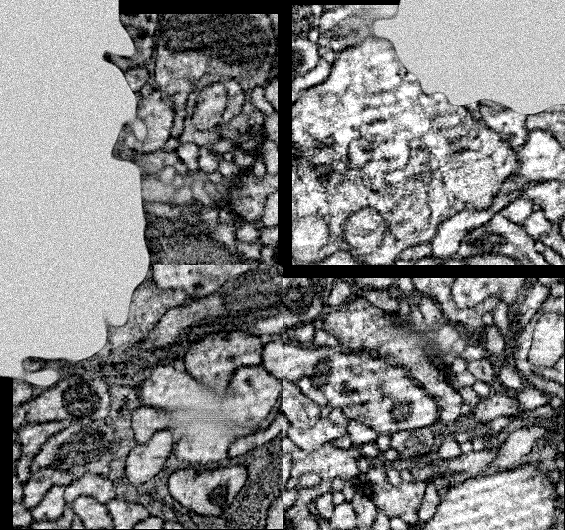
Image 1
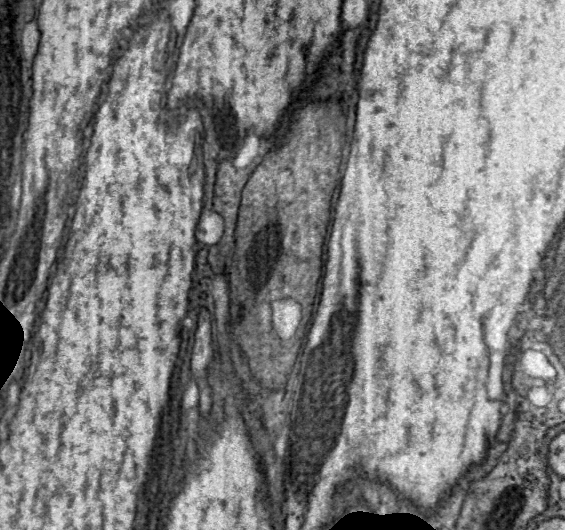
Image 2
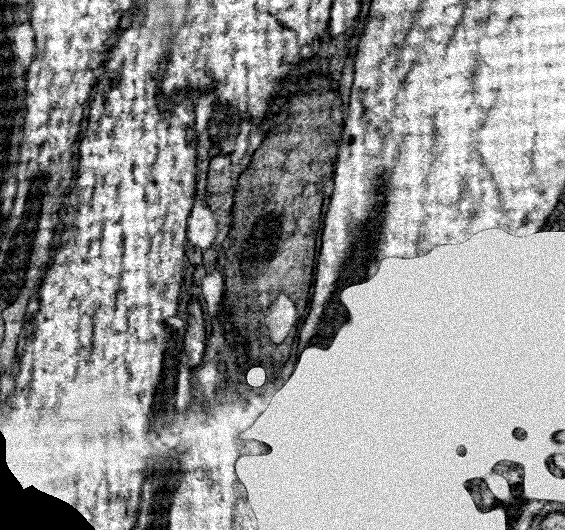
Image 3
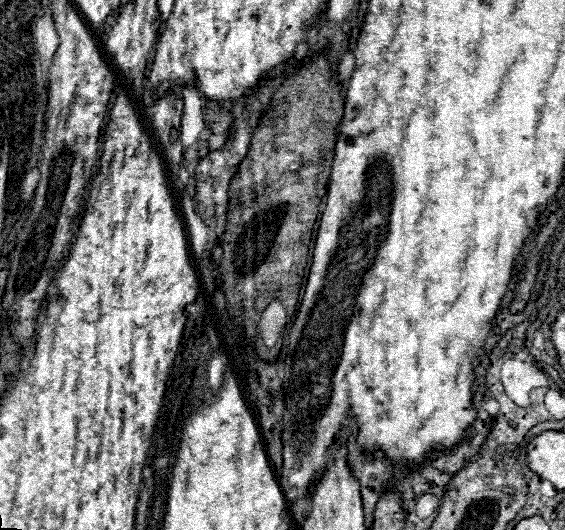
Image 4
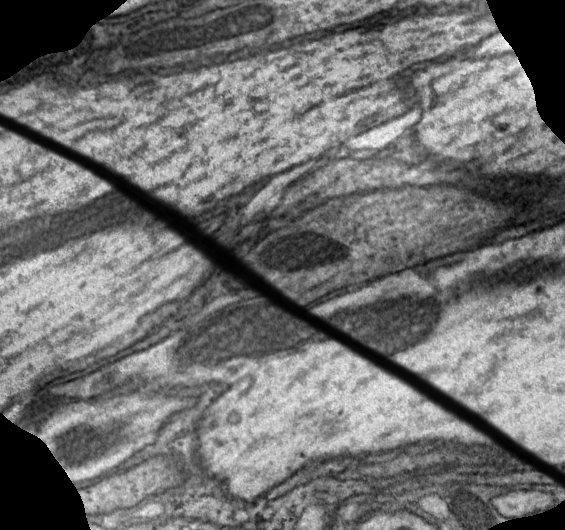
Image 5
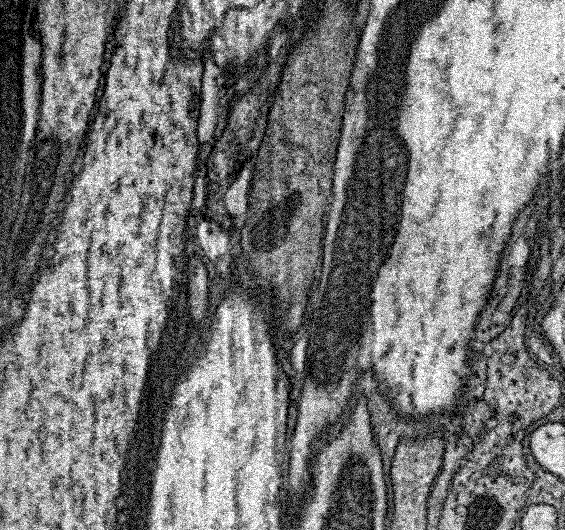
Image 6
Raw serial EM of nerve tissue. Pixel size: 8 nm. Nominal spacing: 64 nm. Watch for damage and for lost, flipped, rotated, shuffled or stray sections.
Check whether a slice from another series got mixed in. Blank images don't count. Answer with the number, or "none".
1

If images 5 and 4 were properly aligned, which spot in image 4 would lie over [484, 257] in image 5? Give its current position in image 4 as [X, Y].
[358, 78]

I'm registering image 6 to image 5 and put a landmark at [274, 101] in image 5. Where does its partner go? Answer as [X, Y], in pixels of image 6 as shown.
[128, 182]

